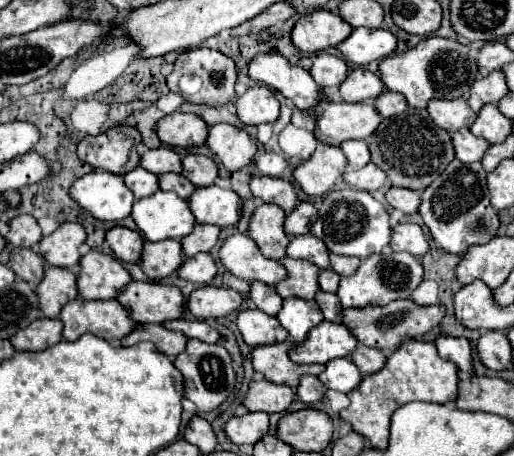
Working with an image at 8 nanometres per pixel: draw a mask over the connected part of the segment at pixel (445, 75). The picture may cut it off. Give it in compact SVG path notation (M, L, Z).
M429 36L403 54L383 58L379 64L379 74L391 92L399 92L407 98L411 108L425 108L433 98L451 100L469 96L471 84L479 78L477 60L471 58L469 48L457 40L441 36Z

